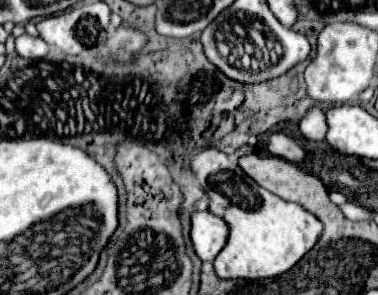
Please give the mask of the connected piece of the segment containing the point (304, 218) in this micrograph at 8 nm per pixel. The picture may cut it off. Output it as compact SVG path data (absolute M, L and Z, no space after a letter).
M207 147L203 153L191 159L191 167L199 181L207 181L203 187L211 197L209 211L223 217L229 223L231 237L225 249L215 259L215 273L223 279L267 279L289 271L309 253L323 235L323 223L299 203L285 201L255 181L215 147Z

